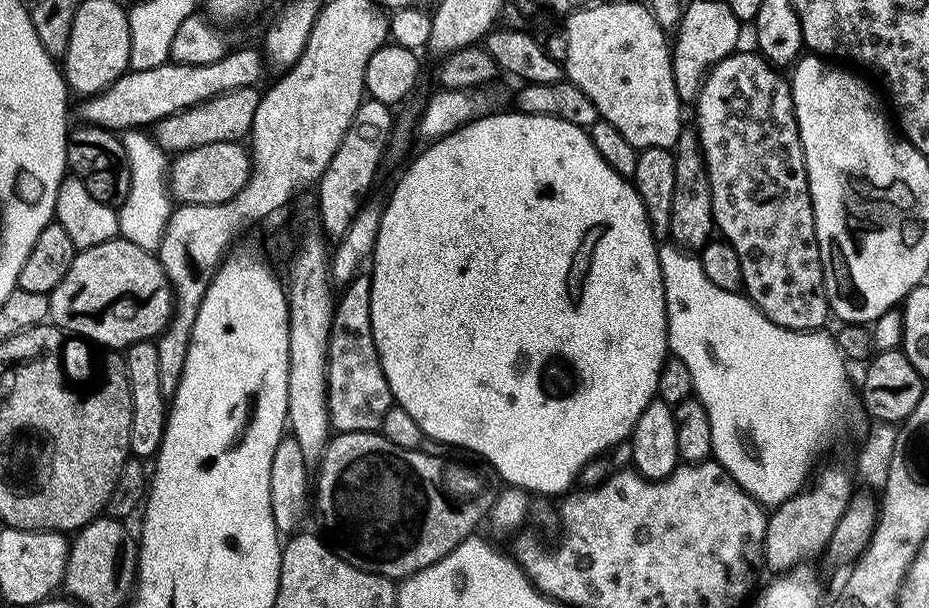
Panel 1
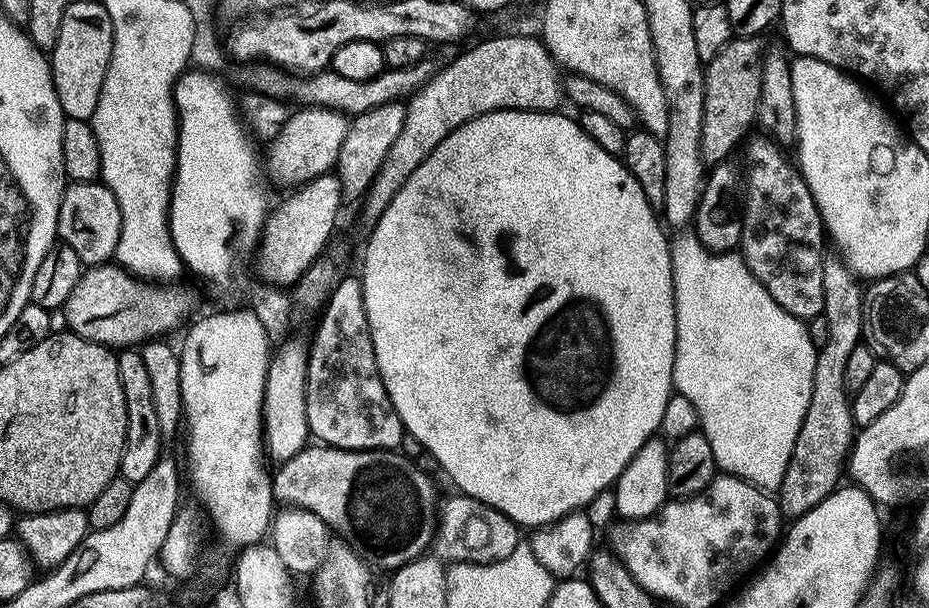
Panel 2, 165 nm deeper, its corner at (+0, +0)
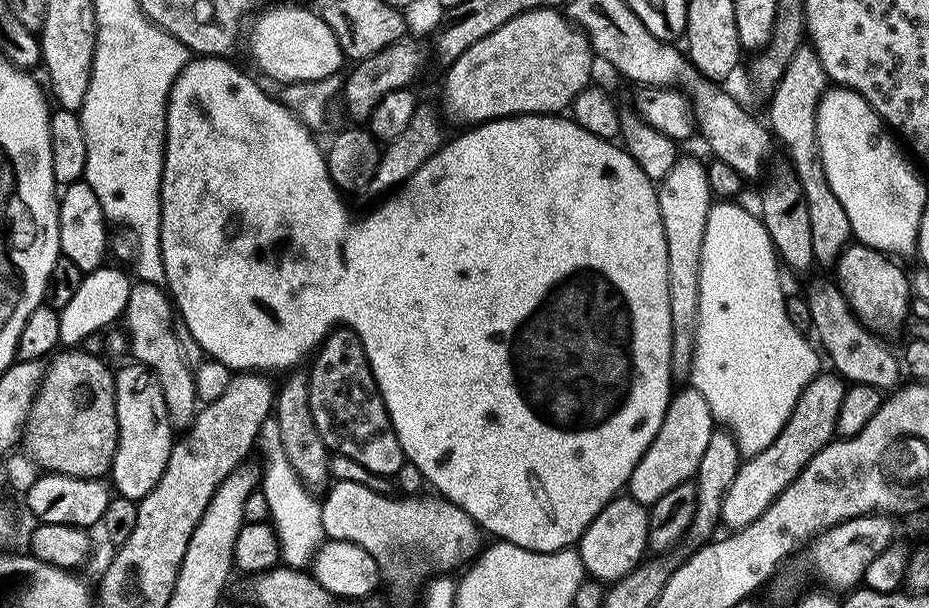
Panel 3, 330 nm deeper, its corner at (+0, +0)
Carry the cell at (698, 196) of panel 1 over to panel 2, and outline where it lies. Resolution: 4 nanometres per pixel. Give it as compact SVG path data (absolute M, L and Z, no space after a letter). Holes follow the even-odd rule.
M760 36L733 38L714 59L707 61L704 69L706 98L702 106L702 158L705 165L725 163L731 157L728 155L736 147L741 147L742 141L757 123L756 111L762 91L763 60L766 53L766 45L762 41Z

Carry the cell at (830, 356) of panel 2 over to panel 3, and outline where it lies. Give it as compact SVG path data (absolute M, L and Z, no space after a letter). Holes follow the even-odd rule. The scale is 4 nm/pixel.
M801 46L794 58L790 58L786 74L782 74L775 88L771 89L767 123L779 147L781 144L788 151L787 163L791 164L802 186L806 210L810 210L810 242L814 242L814 261L817 265L832 266L853 239L853 234L842 202L834 198L834 190L830 190L830 182L826 182L826 170L820 161L820 147L816 141L816 111L829 84L816 51L810 46Z

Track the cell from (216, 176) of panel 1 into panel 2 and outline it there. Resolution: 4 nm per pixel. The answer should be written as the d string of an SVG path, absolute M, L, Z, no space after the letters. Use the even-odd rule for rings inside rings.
M301 107L289 115L282 134L267 145L266 176L269 181L281 184L284 190L292 190L306 184L315 176L331 173L338 162L342 142L348 133L349 117L334 108Z

